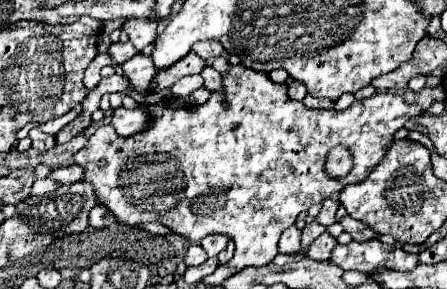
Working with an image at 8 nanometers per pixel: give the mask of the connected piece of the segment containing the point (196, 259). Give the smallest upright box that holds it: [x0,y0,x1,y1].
[185,245,207,265]

